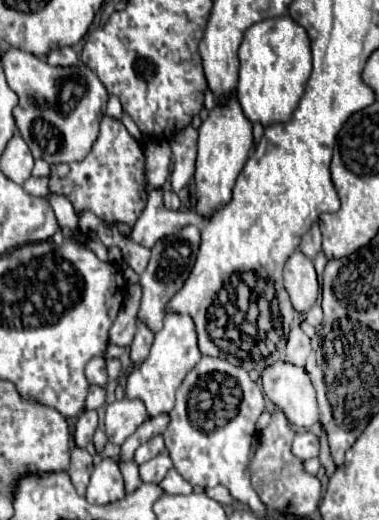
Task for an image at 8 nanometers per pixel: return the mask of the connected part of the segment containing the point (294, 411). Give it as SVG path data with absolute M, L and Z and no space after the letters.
M278 361L264 369L262 385L266 397L280 409L286 419L298 429L310 429L318 423L316 391L312 389L310 377L304 369Z

